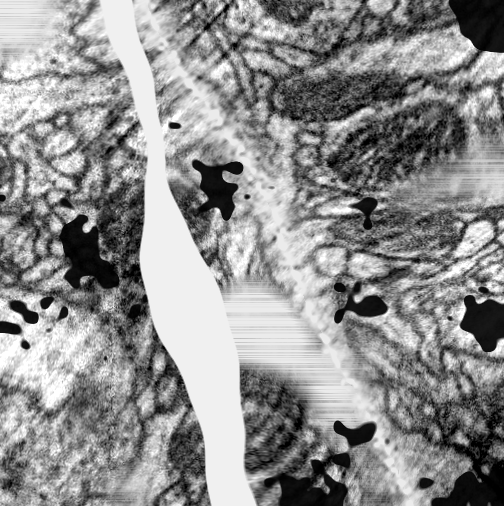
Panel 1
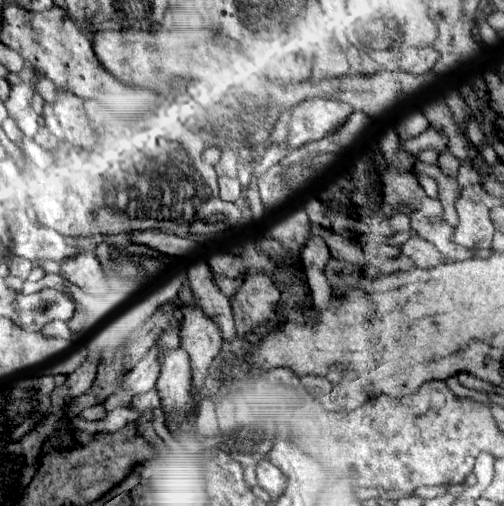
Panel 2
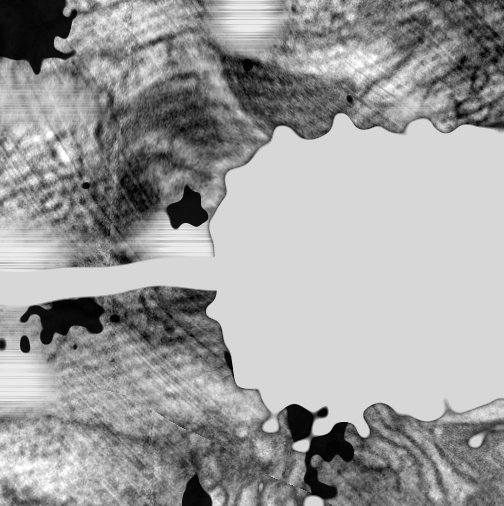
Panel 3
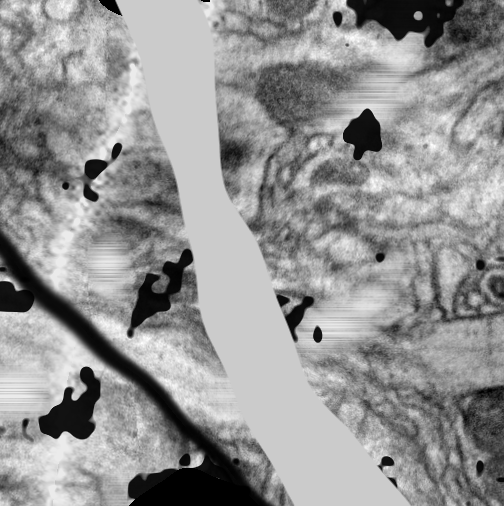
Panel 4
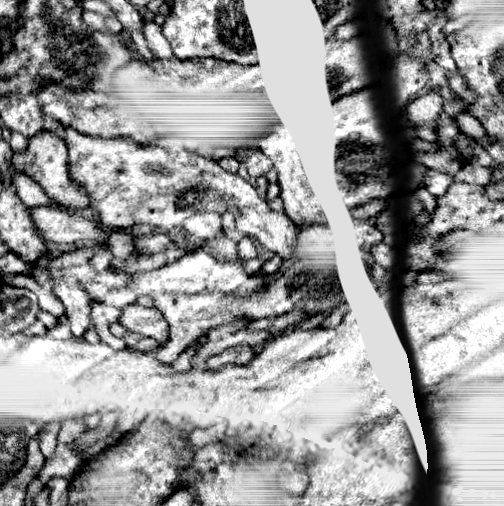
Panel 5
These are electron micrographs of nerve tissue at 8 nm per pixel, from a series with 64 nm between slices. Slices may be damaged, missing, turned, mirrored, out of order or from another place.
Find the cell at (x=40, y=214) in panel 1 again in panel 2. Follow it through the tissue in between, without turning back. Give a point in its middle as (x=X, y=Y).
(x=448, y=165)

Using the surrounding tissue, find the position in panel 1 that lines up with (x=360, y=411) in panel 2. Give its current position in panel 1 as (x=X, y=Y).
(x=77, y=439)

